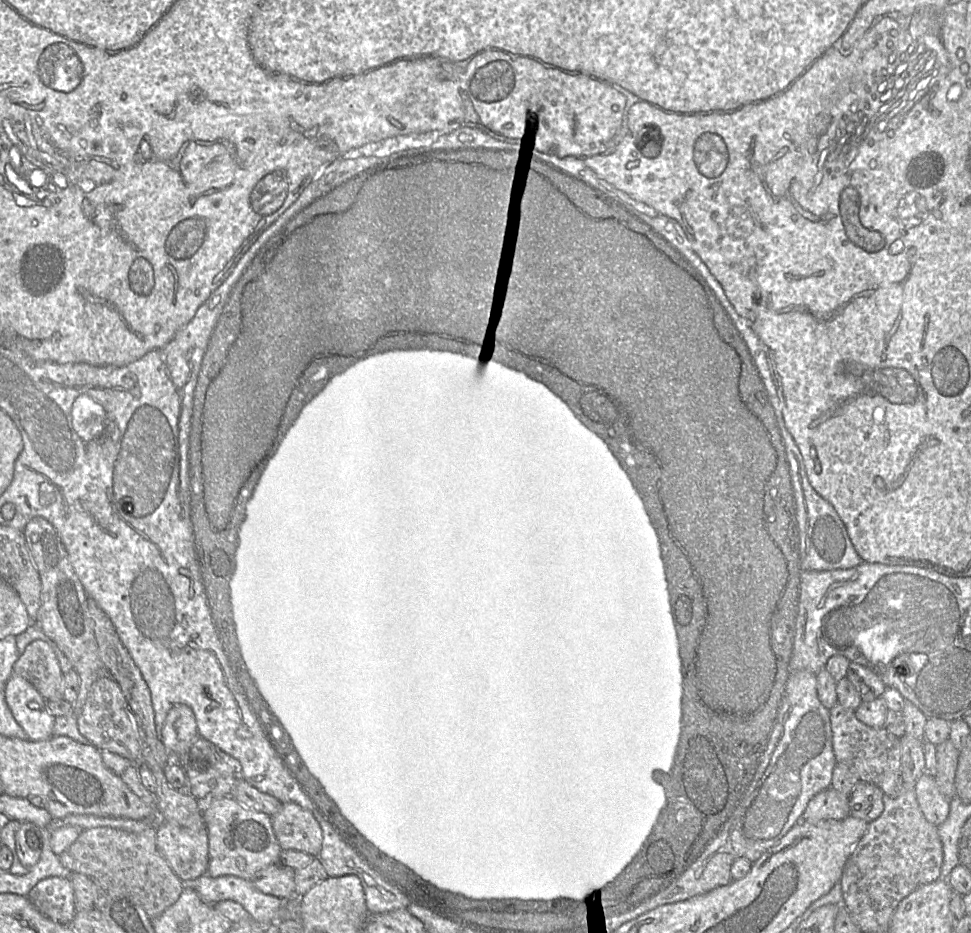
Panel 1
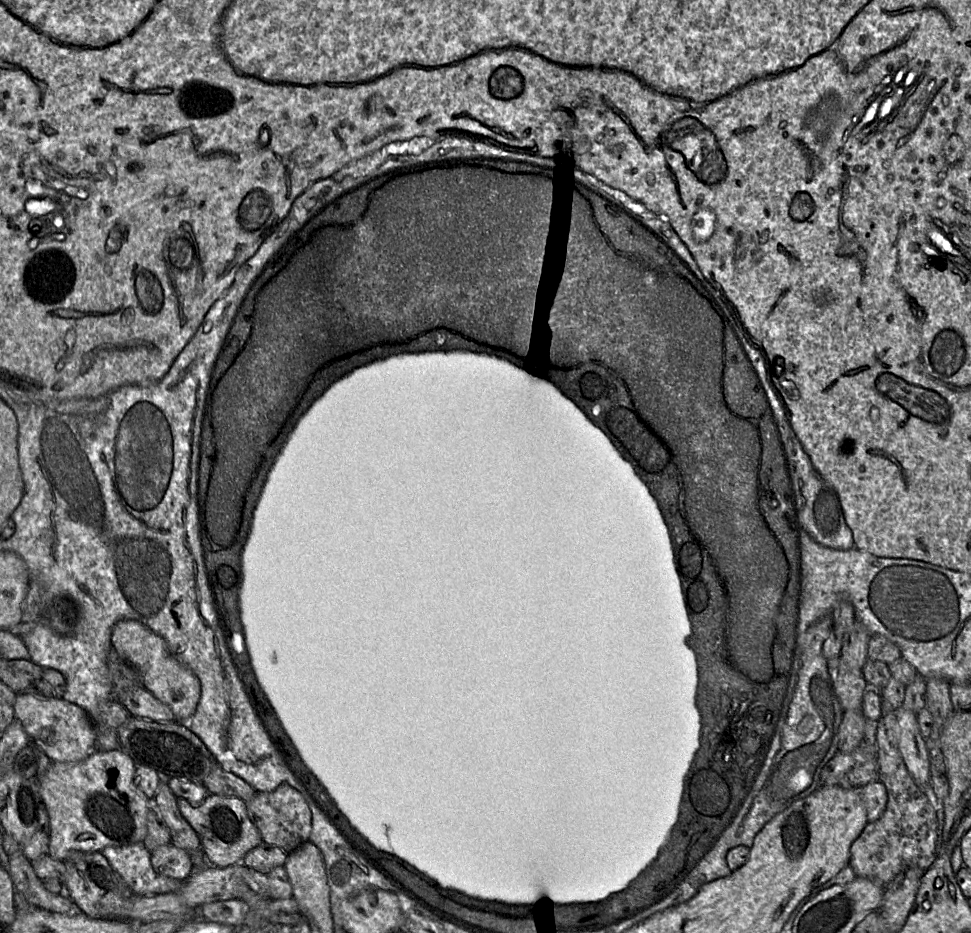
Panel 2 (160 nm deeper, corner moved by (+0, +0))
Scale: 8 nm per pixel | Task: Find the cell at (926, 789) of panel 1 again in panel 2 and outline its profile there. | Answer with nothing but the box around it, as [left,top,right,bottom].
[895,706,941,805]

